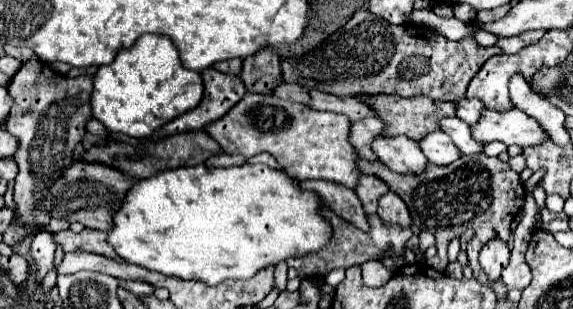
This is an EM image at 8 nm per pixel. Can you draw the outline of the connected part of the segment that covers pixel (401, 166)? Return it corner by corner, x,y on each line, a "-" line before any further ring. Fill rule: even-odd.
380,135
372,141
372,151
394,173
420,173
428,163
424,153
420,153
420,145
408,137

